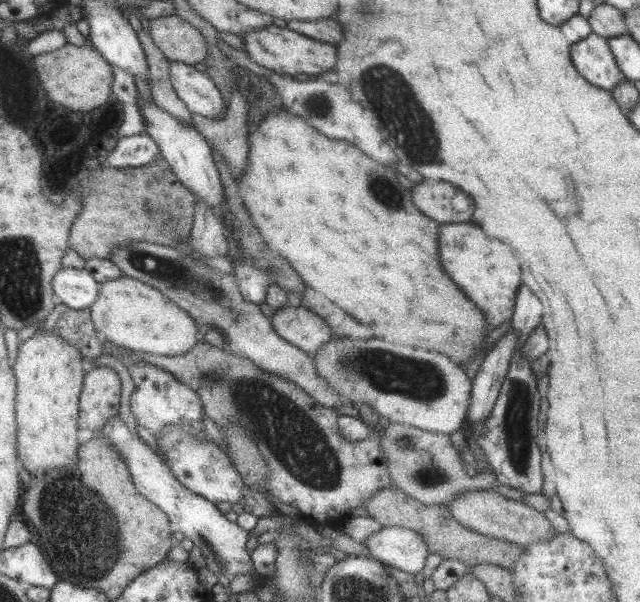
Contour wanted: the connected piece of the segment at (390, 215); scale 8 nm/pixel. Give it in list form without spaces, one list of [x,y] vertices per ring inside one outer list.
[[[275,101],[272,104],[278,108],[268,110],[256,130],[247,134],[245,165],[236,183],[237,196],[242,198],[262,241],[286,259],[305,286],[326,297],[356,322],[372,328],[374,336],[382,340],[444,352],[458,364],[484,350],[480,348],[488,334],[484,315],[456,290],[454,282],[440,270],[440,262],[436,270],[436,222],[468,222],[472,216],[472,206],[466,200],[464,206],[462,198],[458,198],[458,208],[464,208],[460,212],[452,206],[460,190],[452,184],[430,180],[422,180],[412,190],[406,190],[398,184],[392,167],[378,164],[345,140],[320,134],[303,118]]]

